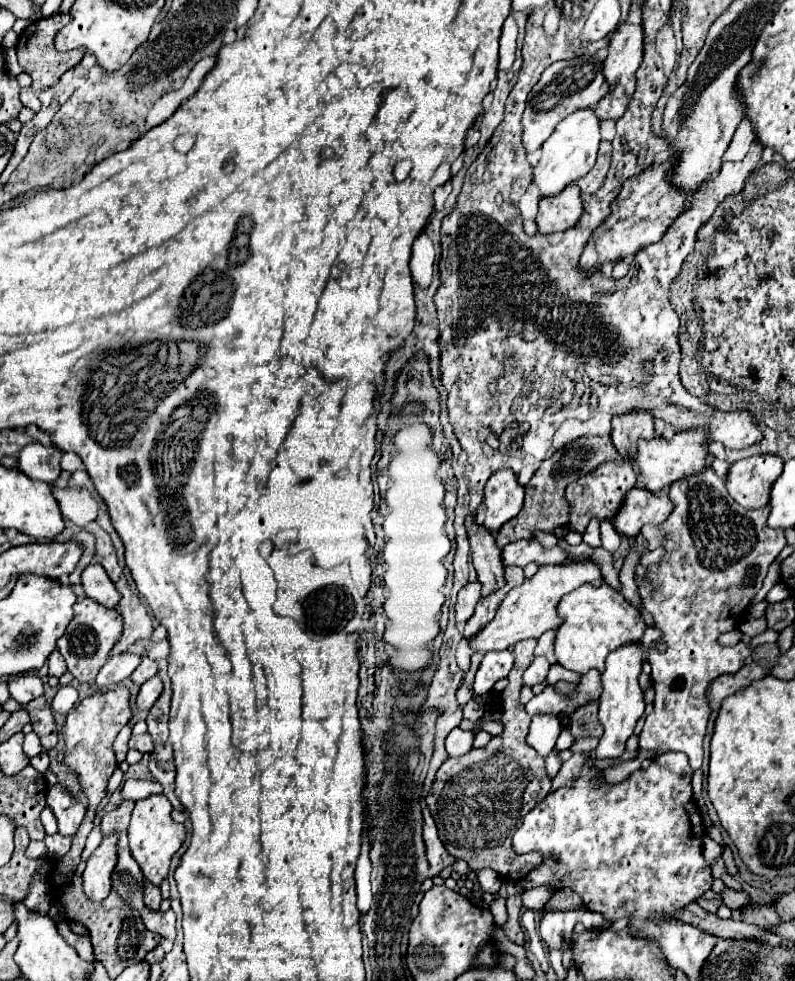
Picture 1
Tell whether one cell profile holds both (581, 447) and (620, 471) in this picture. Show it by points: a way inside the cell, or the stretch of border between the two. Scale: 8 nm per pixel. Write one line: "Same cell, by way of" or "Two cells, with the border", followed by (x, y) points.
Two cells, with the border (568, 527), (570, 505), (565, 497), (566, 488), (582, 476), (592, 473), (607, 461), (620, 461), (622, 458)

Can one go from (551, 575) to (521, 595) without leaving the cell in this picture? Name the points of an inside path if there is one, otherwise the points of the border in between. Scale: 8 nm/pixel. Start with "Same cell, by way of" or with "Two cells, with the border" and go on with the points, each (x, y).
Same cell, by way of (536, 587)

